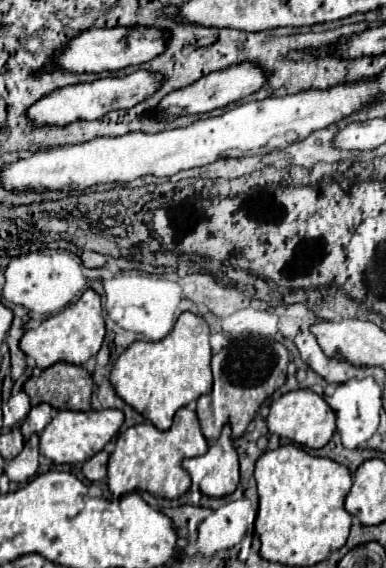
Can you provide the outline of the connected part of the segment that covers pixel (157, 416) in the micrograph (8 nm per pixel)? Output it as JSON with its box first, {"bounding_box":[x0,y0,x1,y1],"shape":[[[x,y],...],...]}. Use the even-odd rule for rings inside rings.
{"bounding_box":[110,312,212,430],"shape":[[[192,312],[180,314],[174,330],[160,342],[140,340],[122,352],[110,374],[114,392],[158,430],[168,430],[178,408],[198,400],[198,396],[210,392],[212,388],[212,352],[208,338],[208,324],[202,316]]]}

